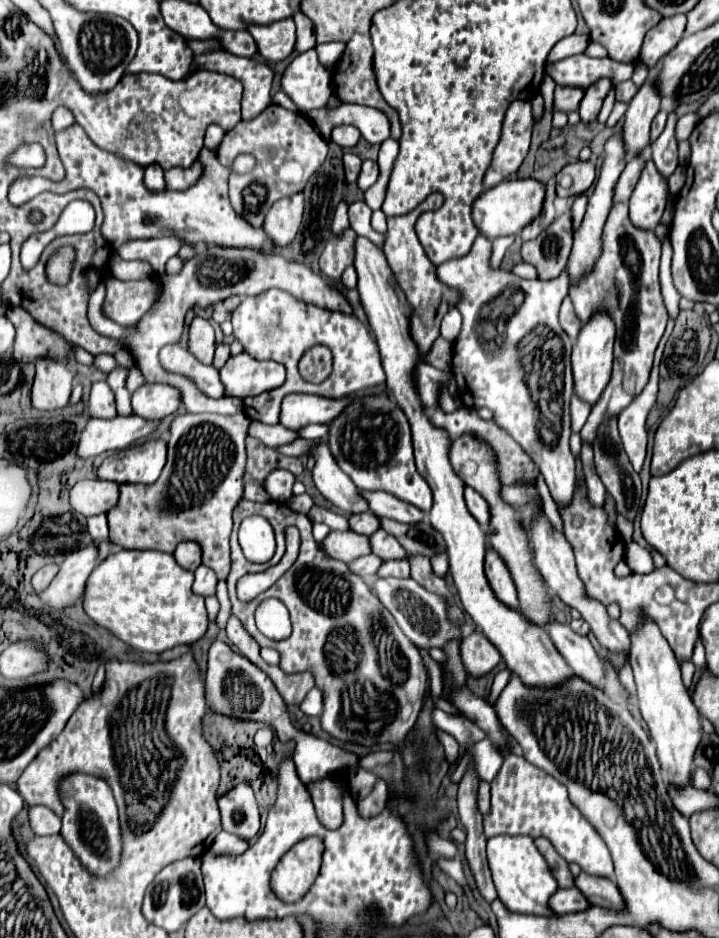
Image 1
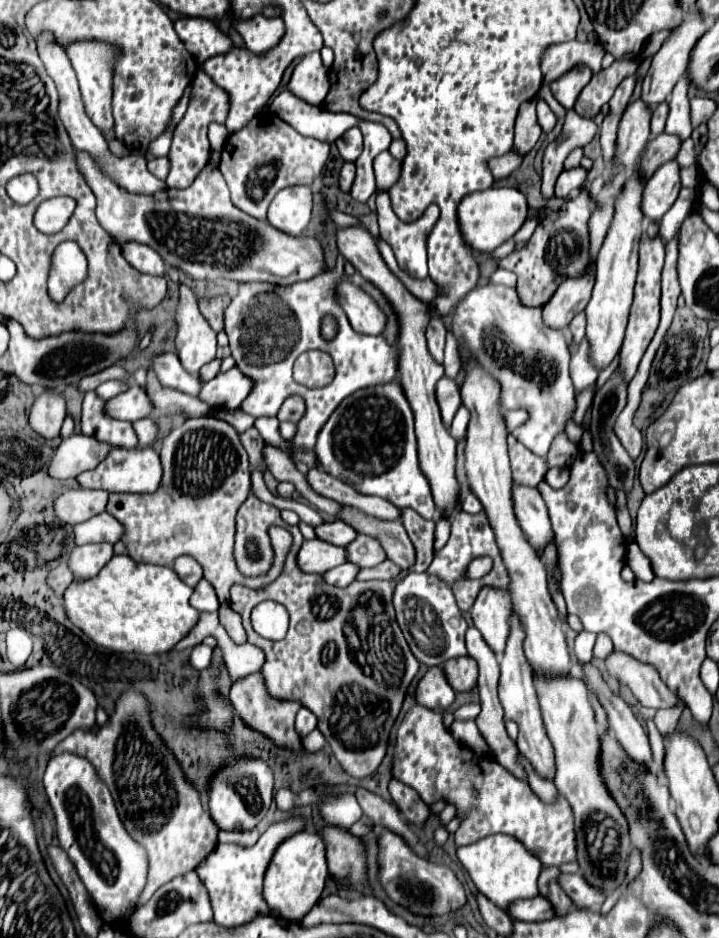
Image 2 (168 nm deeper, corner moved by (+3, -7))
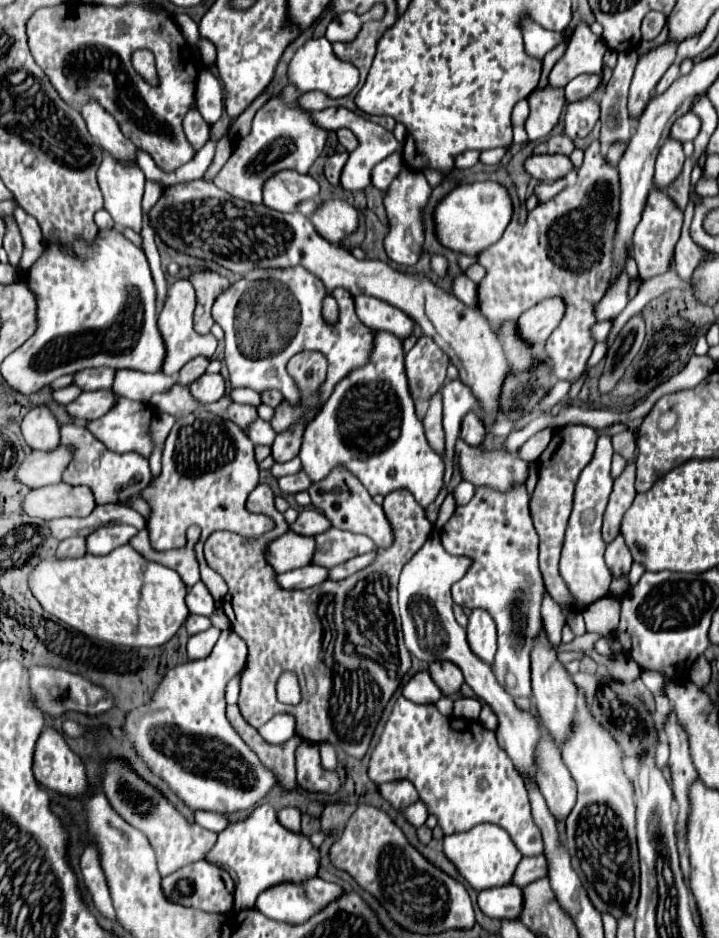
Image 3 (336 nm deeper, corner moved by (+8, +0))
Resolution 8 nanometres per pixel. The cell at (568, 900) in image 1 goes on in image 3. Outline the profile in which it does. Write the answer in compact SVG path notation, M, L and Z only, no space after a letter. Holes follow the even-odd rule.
M507 884L479 892L479 908L489 918L519 918L521 916L521 888Z

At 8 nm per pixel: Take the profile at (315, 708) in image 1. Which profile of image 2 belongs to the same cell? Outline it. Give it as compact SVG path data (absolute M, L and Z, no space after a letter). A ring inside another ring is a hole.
M300 709L298 715L296 715L296 731L298 731L298 735L304 737L304 735L308 735L314 729L316 729L314 713L308 711L308 709Z

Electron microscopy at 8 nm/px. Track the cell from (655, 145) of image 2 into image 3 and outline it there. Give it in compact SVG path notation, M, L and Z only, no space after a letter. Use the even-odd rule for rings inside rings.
M687 112L685 116L677 118L677 122L673 124L671 128L671 138L677 138L677 142L687 142L687 140L693 140L699 132L699 118L693 114L693 112Z

